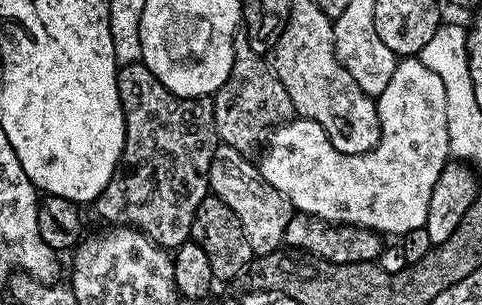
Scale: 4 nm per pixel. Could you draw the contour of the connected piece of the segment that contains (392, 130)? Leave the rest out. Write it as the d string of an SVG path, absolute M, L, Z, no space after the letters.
M404 58L397 63L386 90L376 100L376 109L380 115L380 141L373 152L366 154L342 154L332 145L322 126L313 120L293 118L271 129L267 137L268 152L258 159L260 177L281 192L297 213L316 216L330 224L357 224L385 237L419 233L426 222L426 210L430 210L430 194L434 194L442 170L450 163L446 86L442 86L442 78L421 60Z

